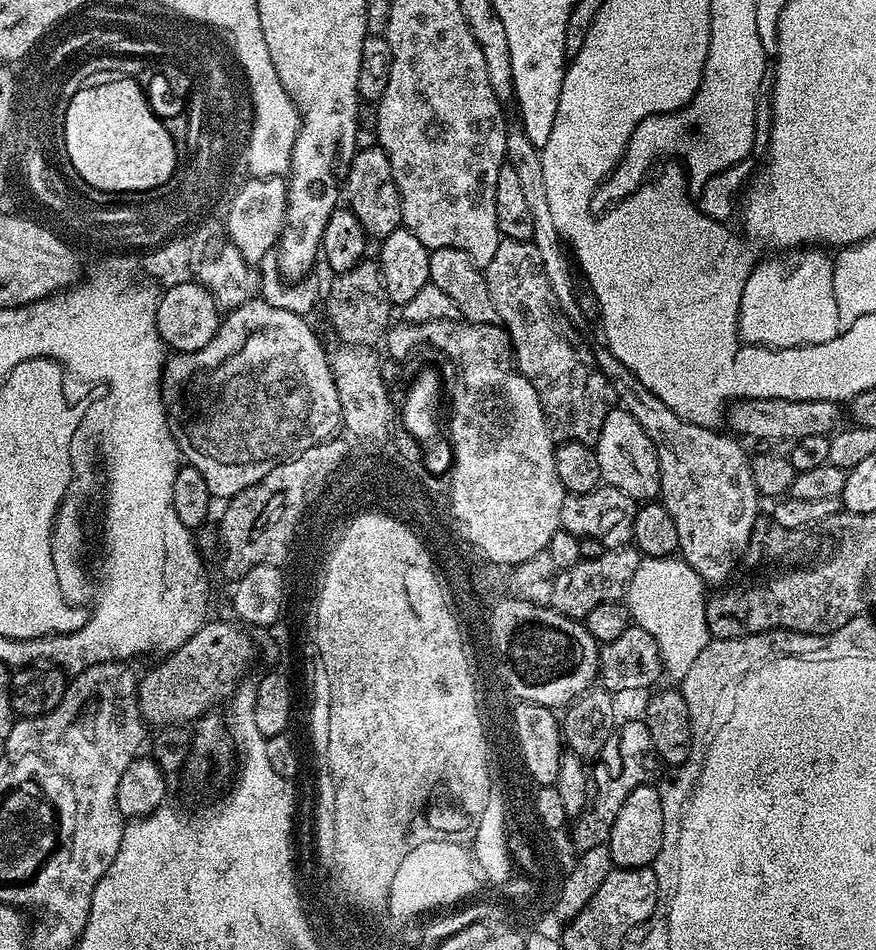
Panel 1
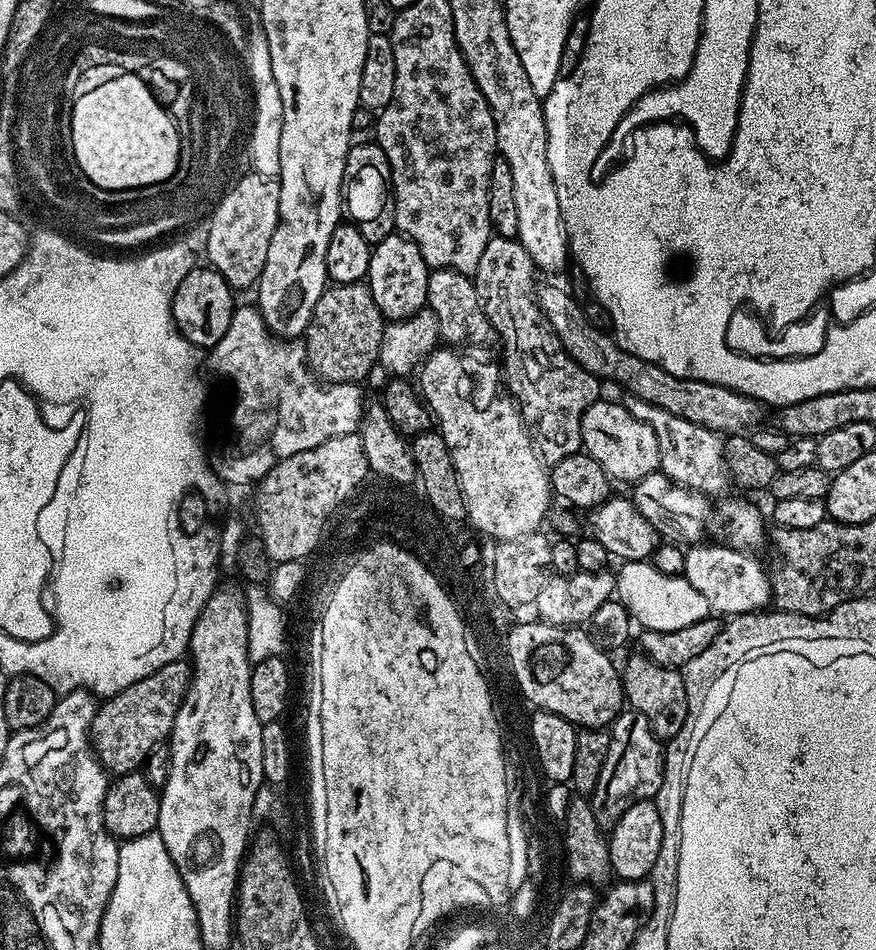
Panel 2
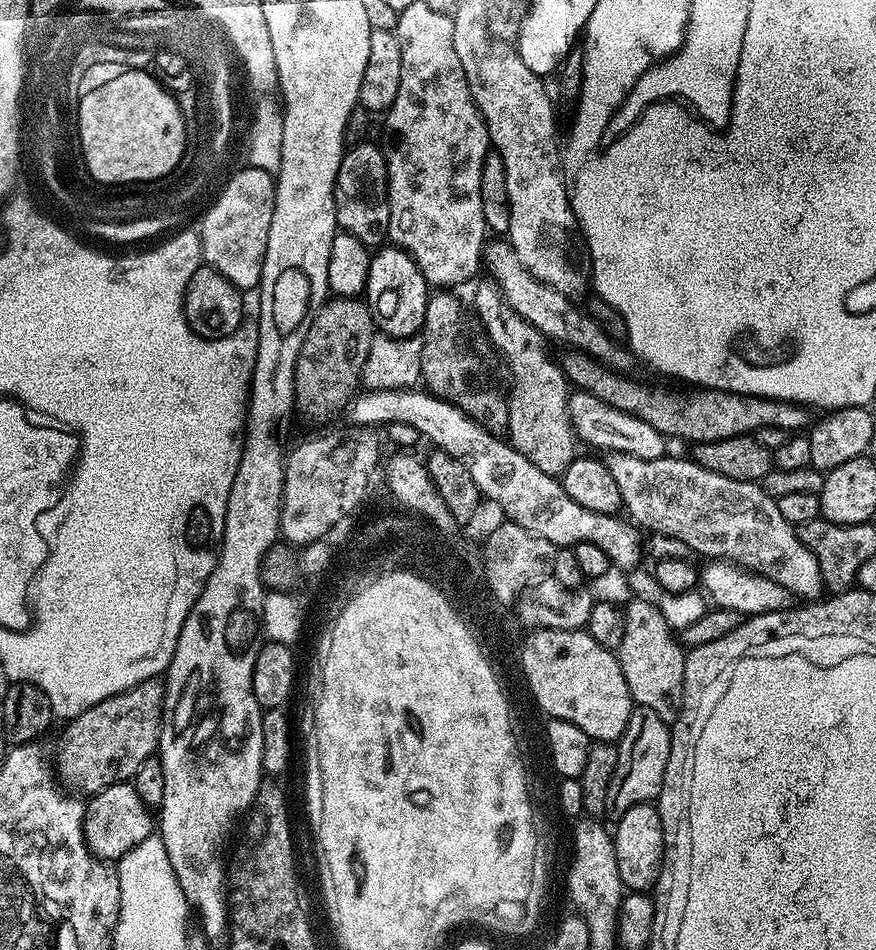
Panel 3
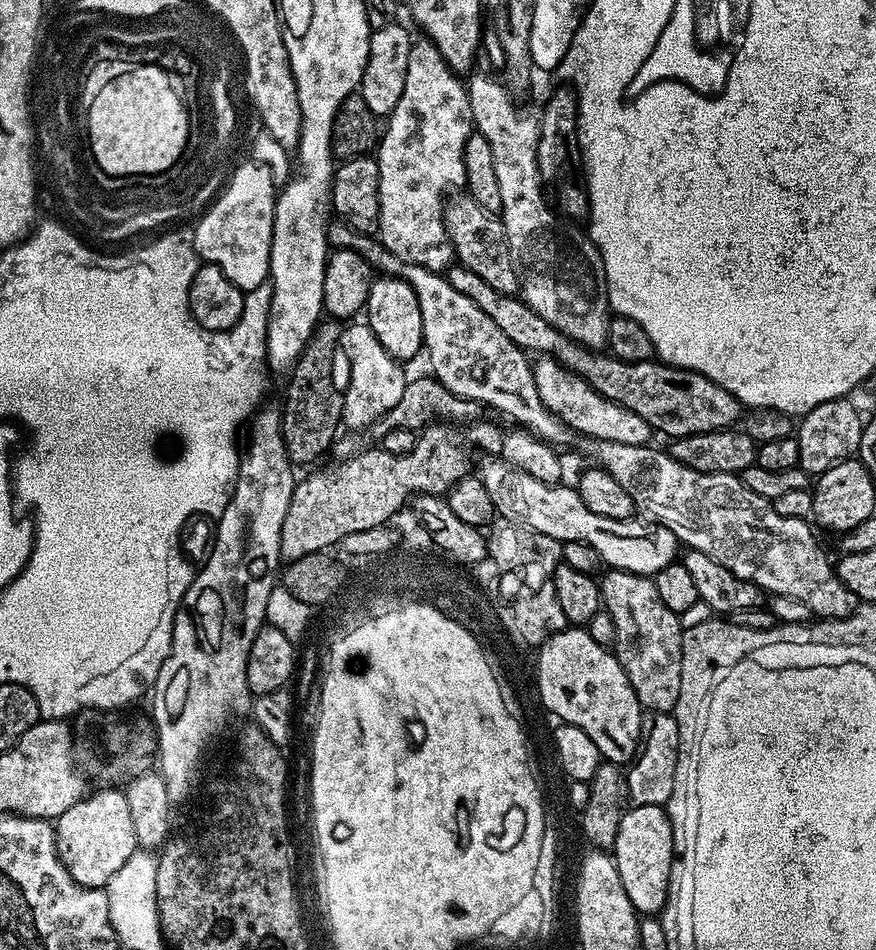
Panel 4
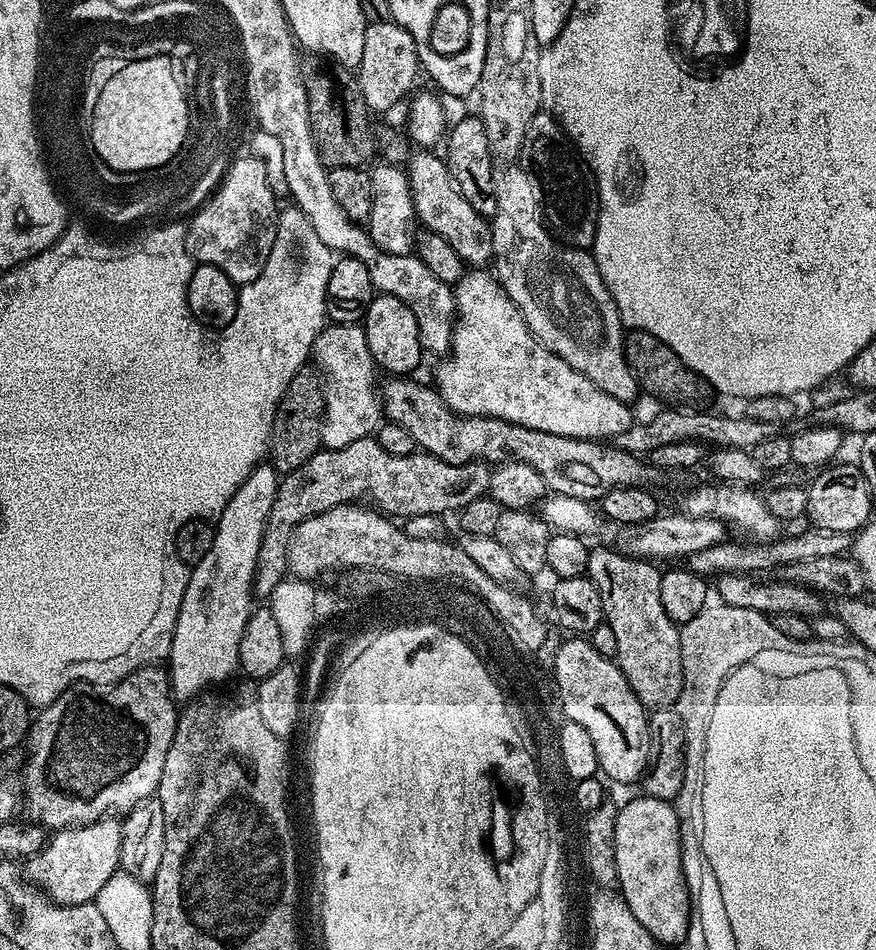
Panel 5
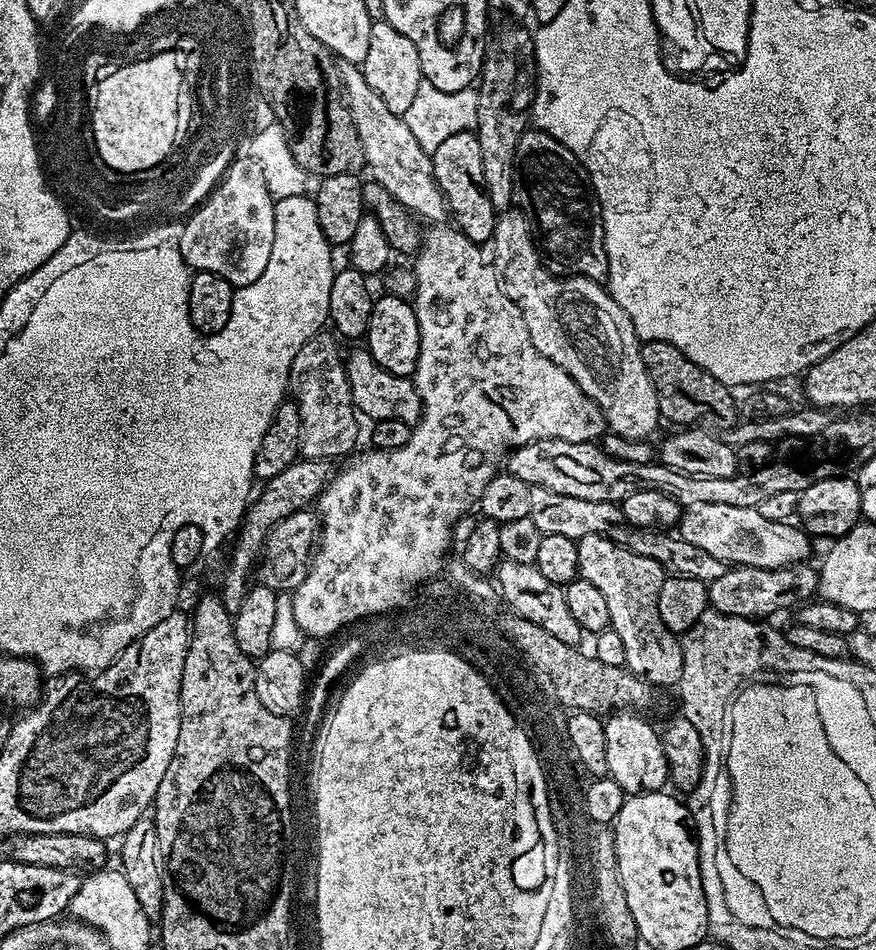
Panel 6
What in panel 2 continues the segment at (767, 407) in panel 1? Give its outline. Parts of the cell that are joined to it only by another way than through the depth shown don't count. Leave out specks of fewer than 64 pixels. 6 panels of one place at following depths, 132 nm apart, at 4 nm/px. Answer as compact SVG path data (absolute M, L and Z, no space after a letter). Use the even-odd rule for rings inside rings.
M548 284L536 293L536 301L558 334L562 346L590 374L601 381L613 380L625 388L628 396L642 398L642 402L650 402L658 406L658 410L666 410L678 418L686 418L703 428L717 434L748 434L765 423L765 405L752 396L744 396L741 392L730 390L726 386L718 386L714 382L687 380L678 378L662 366L654 362L646 362L634 354L630 354L605 329L596 328L586 318L586 314L577 304L571 291L555 288Z

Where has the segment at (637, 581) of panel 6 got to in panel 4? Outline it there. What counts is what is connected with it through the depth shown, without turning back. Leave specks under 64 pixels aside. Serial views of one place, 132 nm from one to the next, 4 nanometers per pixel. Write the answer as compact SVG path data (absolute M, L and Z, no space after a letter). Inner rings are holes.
M608 570L599 577L603 611L610 614L617 631L614 651L641 709L672 712L682 690L682 638L679 615L658 598L658 586L651 576Z

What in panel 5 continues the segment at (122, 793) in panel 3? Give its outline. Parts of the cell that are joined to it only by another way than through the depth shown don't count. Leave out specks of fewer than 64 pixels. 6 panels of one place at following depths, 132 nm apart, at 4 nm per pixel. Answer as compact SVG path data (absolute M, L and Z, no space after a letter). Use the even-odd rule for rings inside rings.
M101 818L88 824L77 824L70 828L53 831L47 837L44 849L37 856L27 857L26 876L48 899L55 904L91 904L112 875L120 868L122 846L121 821L116 818Z

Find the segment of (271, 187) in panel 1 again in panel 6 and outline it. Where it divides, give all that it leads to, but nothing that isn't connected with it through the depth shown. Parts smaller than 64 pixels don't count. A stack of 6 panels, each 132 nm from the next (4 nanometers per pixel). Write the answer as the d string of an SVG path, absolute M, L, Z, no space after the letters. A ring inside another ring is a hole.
M251 154L237 155L203 203L183 221L180 229L180 253L189 269L218 274L226 278L233 289L244 290L250 282L258 282L258 278L262 278L262 270L266 270L266 262L270 262L270 249L273 246L274 201L266 190L262 166L258 166Z

